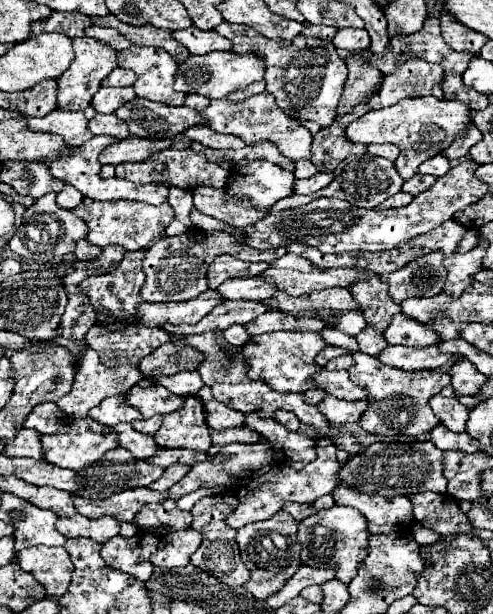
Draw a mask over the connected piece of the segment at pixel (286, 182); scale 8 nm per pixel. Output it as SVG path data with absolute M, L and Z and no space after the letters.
M252 162L234 174L228 194L250 198L256 208L270 208L274 202L294 194L294 180L292 172L272 162Z

